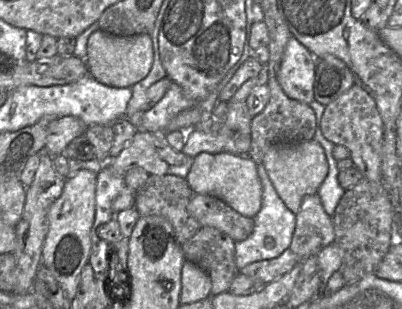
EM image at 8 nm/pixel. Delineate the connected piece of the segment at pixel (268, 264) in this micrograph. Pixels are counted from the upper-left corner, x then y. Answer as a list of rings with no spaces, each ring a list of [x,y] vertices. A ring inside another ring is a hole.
[[[319,195],[308,196],[301,204],[296,214],[296,224],[289,247],[278,257],[257,261],[240,269],[239,273],[270,283],[289,272],[295,265],[303,263],[309,257],[317,255],[324,247],[334,243],[335,232],[332,217],[322,205]]]

